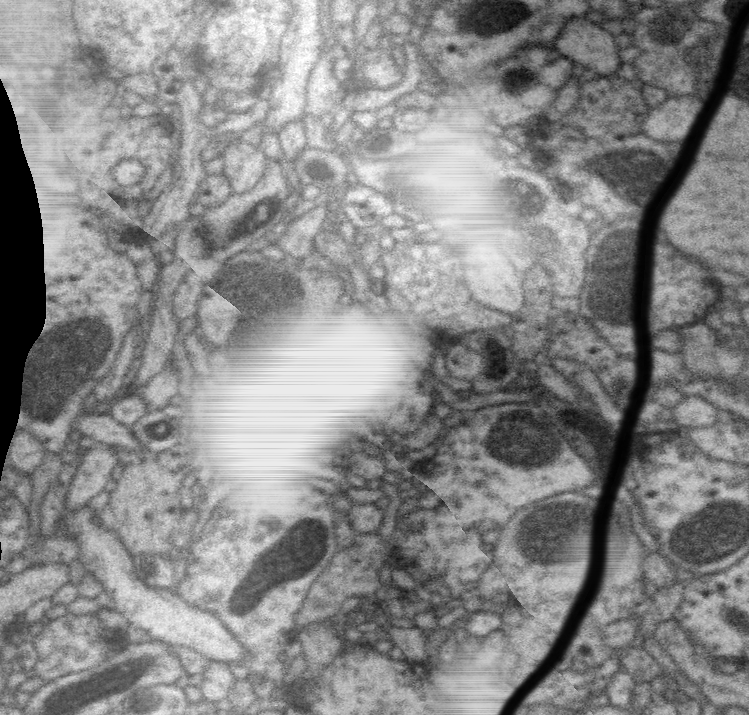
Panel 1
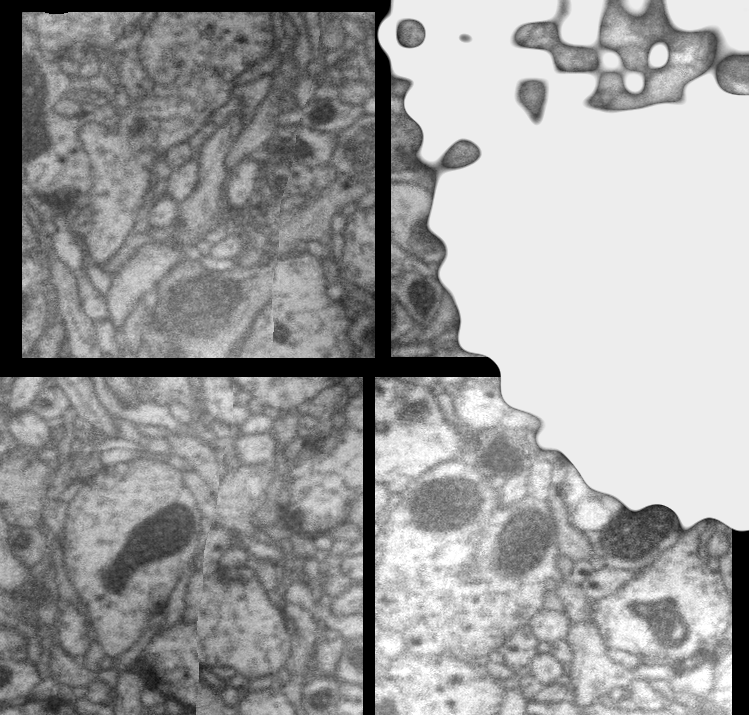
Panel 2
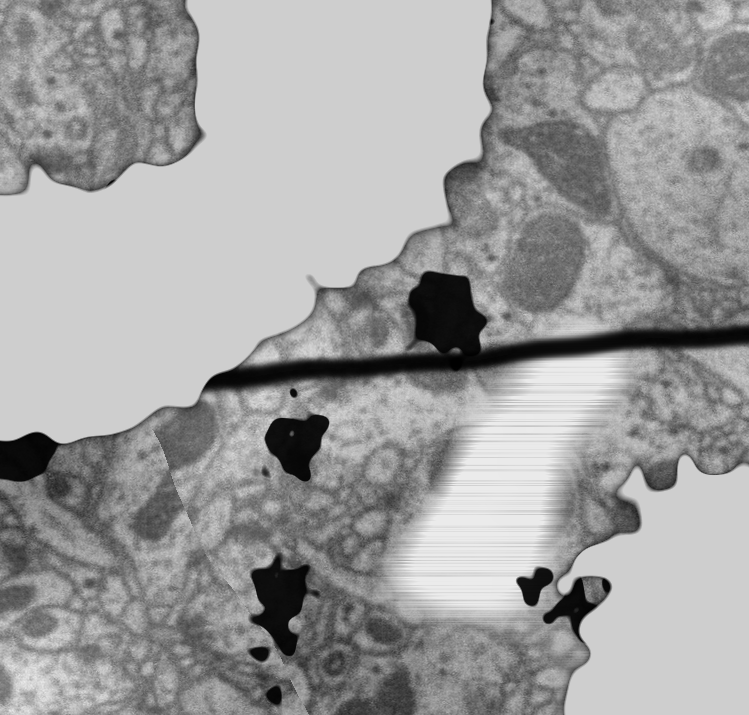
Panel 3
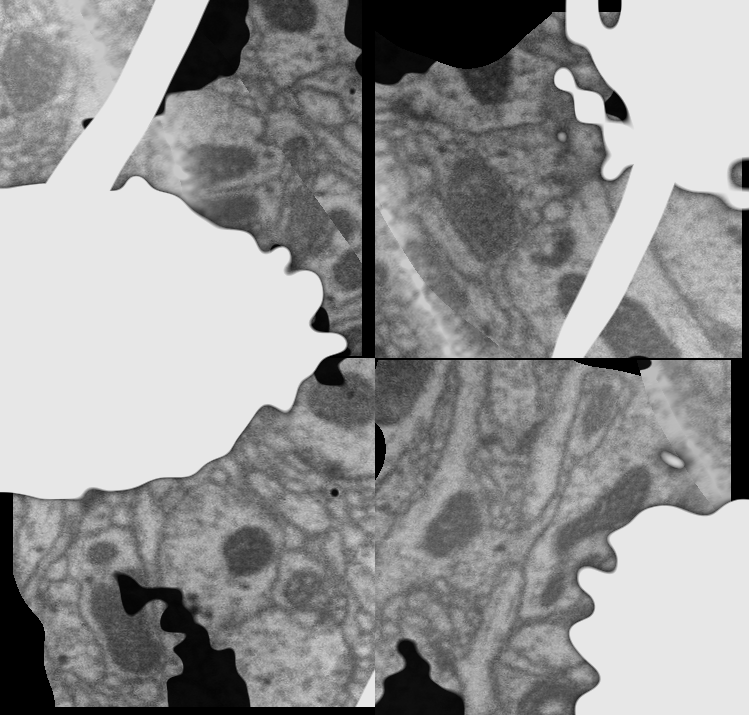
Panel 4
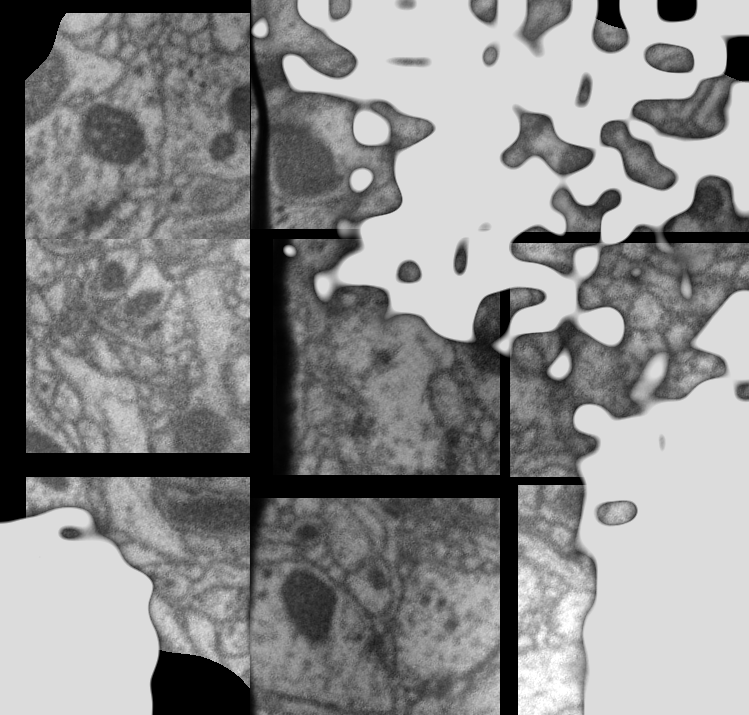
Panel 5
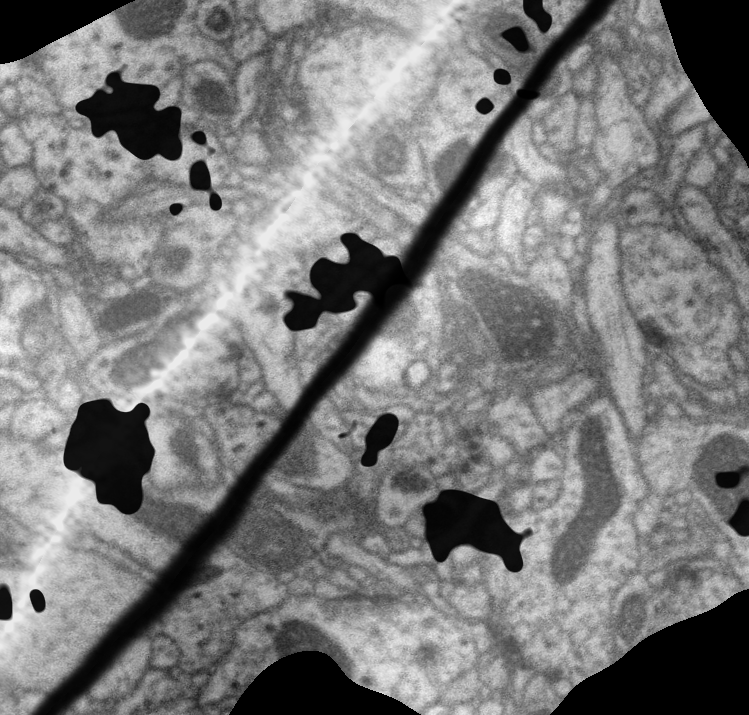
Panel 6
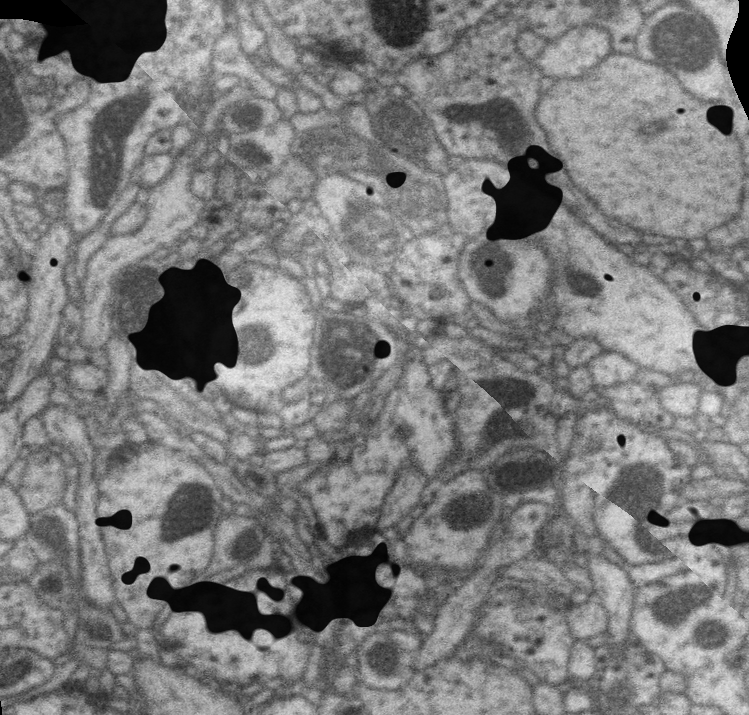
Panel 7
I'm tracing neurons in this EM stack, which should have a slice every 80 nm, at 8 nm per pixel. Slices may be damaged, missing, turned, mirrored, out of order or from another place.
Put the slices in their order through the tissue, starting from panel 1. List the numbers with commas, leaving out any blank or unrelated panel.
1, 3, 2, 5, 7, 6, 4

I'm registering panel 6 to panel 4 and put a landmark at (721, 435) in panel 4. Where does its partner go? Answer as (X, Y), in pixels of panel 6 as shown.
(444, 612)

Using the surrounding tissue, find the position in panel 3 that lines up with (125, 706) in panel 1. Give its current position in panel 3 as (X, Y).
(25, 627)

